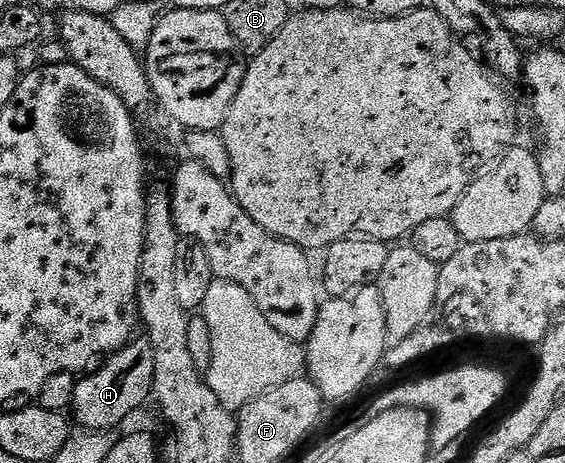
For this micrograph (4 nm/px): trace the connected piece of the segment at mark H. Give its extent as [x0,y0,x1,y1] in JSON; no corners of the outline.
[71,336,153,432]

